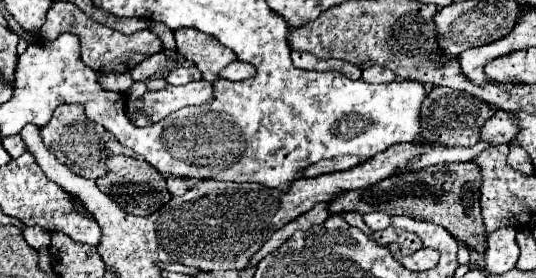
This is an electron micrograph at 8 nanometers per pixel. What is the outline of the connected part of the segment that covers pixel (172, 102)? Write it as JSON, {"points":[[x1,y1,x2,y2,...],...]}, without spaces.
{"points":[[206,80,188,82,184,86,166,86,160,92,146,92,142,98,130,98,125,110,144,110,152,122,158,122,184,106,206,106,214,98,214,86]]}

